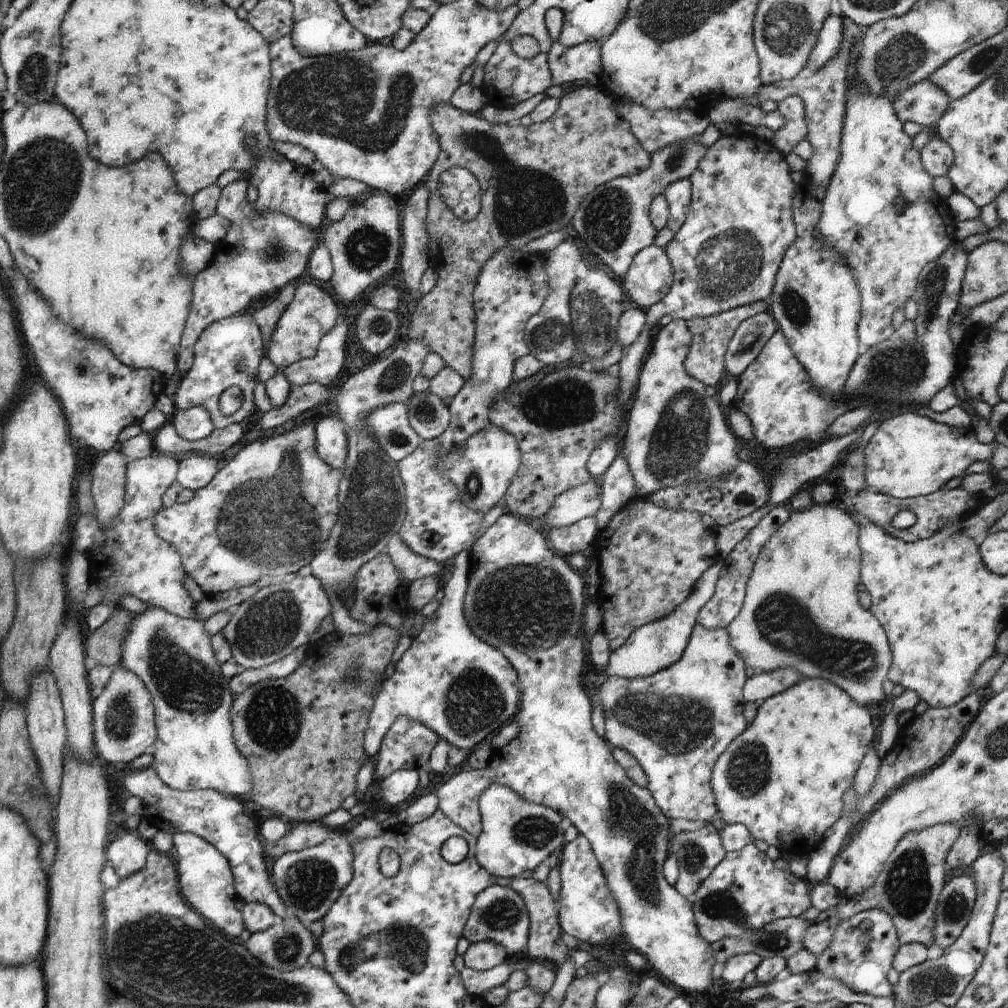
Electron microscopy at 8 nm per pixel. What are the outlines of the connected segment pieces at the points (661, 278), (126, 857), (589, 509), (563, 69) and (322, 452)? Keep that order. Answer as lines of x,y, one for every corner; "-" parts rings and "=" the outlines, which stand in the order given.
653,245
634,258
626,276
619,282
631,302
648,309
668,294
672,274
672,262
668,260
664,248
=
122,829
118,836
112,837
111,841
108,843
106,850
106,862
112,866
112,869
116,872
116,875
120,880
140,872
148,860
148,854
154,849
150,844
150,841
144,840
140,834
136,831
129,831
127,829
=
593,478
578,488
560,494
543,520
552,528
572,526
584,518
596,515
601,506
600,498
599,480
=
584,42
579,46
564,47
554,44
549,52
550,71
555,86
586,80
592,87
598,87
601,66
601,43
=
326,416
315,426
315,446
320,460
334,470
343,470
347,458
344,424
336,416

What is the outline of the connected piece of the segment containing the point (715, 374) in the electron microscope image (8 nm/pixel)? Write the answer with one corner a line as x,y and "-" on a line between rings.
758,301
708,318
692,318
692,320
688,321
688,328
692,332
692,344
690,352
688,352
686,360
684,360
686,374
690,378
702,382
706,387
716,387
719,382
722,382
722,374
724,374
725,370
724,358
727,354
728,344
730,344
730,340
732,340
732,336
740,327
740,324
756,314
767,311
769,311
768,304
765,301

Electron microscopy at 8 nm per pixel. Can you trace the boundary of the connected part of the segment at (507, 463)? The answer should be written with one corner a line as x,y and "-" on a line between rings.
490,423
488,428
484,428
466,440
466,446
461,448
459,453
447,464
444,476
448,476
454,482
460,502
464,506
468,506
474,512
486,513
503,501
510,483
520,469
520,460
516,440
513,440
506,430

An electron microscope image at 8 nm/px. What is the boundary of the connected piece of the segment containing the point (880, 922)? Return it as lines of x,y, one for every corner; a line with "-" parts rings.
872,908
838,924
832,942
817,957
815,970
842,980
852,992
874,997
893,996
893,988
900,980
900,973
893,968
893,959
900,946
892,918
884,910

